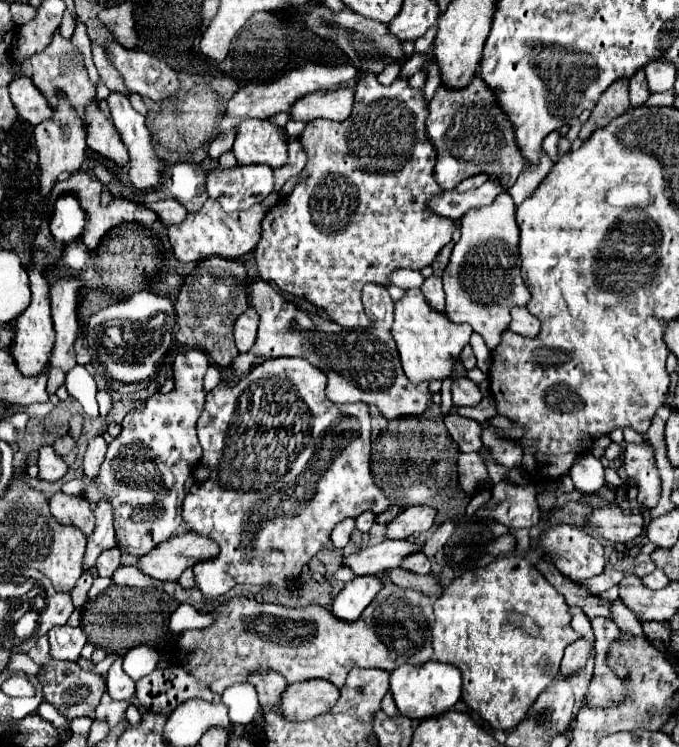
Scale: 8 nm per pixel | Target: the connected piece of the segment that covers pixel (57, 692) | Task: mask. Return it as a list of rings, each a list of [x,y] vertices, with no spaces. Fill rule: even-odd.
[[[42,635],[36,643],[34,649],[28,651],[28,655],[32,657],[32,661],[44,665],[44,673],[40,675],[40,681],[44,685],[44,701],[52,703],[62,715],[68,717],[68,721],[72,721],[74,717],[92,717],[98,703],[100,703],[100,697],[104,695],[106,691],[106,683],[104,683],[104,677],[102,675],[96,675],[96,673],[90,673],[90,671],[84,671],[78,667],[78,663],[72,663],[72,661],[56,661],[50,657],[50,651],[48,651],[48,637]]]

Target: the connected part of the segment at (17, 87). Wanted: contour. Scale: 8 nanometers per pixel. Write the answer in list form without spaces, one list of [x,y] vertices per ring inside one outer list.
[[[18,77],[14,79],[14,83],[10,83],[10,97],[12,97],[12,103],[16,105],[20,119],[28,123],[30,133],[36,125],[50,119],[50,113],[52,113],[50,103],[28,77]]]

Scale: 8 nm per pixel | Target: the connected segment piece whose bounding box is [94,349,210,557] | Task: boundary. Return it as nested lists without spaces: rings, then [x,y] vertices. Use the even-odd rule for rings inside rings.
[[[182,351],[174,361],[174,389],[168,395],[156,393],[148,397],[144,411],[130,411],[120,437],[108,445],[100,475],[94,483],[104,499],[112,503],[118,545],[130,555],[146,555],[170,539],[182,523],[182,515],[176,509],[184,501],[184,483],[190,477],[190,465],[202,457],[196,421],[206,401],[202,379],[208,367],[210,363],[204,351]],[[156,469],[160,477],[156,477]]]

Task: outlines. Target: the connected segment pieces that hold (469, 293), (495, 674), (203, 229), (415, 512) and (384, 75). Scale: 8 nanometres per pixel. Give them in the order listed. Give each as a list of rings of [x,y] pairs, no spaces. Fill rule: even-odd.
[[[508,193],[498,195],[498,197],[496,197],[490,205],[486,205],[486,207],[480,207],[480,209],[476,209],[476,211],[466,213],[466,215],[460,219],[460,231],[462,231],[460,241],[454,245],[452,255],[450,255],[450,261],[448,261],[448,265],[446,265],[444,273],[442,273],[442,283],[444,283],[444,293],[446,293],[446,317],[448,317],[452,323],[468,323],[468,325],[474,329],[474,333],[482,335],[482,339],[486,341],[486,347],[488,347],[488,349],[496,349],[496,347],[500,345],[500,335],[508,329],[512,307],[526,307],[528,301],[530,301],[530,291],[528,291],[528,287],[526,287],[526,283],[524,283],[524,279],[522,279],[522,275],[520,275],[520,257],[518,257],[518,223],[514,221],[514,217],[516,217],[516,205],[514,205],[514,201],[512,201],[512,197],[510,197]]]
[[[516,555],[500,557],[500,559],[492,561],[490,565],[482,567],[482,569],[468,571],[468,573],[456,577],[444,589],[442,597],[436,599],[434,615],[436,615],[436,623],[434,623],[434,629],[432,629],[432,647],[434,647],[434,657],[432,659],[438,661],[438,663],[450,663],[450,665],[460,669],[460,673],[462,673],[462,701],[474,713],[478,713],[480,719],[486,721],[490,725],[490,729],[494,729],[494,731],[510,731],[510,729],[514,729],[514,725],[518,725],[518,721],[522,721],[522,717],[526,717],[526,709],[530,709],[530,705],[538,699],[538,693],[544,693],[548,689],[550,681],[554,681],[554,677],[558,677],[560,661],[562,661],[566,645],[574,643],[574,631],[570,629],[570,611],[568,611],[568,605],[566,605],[562,593],[556,591],[532,563],[528,563],[526,559],[516,557]]]
[[[208,199],[200,211],[186,215],[186,219],[180,225],[168,227],[168,237],[170,237],[174,255],[182,263],[202,261],[212,255],[218,255],[224,259],[238,259],[256,247],[260,239],[262,219],[264,219],[262,205],[252,205],[250,209],[238,211],[238,213],[226,213],[218,205],[218,201]]]
[[[426,505],[408,507],[392,523],[388,523],[384,537],[386,539],[408,539],[412,535],[420,535],[434,525],[434,515],[436,511]]]
[[[388,65],[388,67],[378,75],[378,81],[380,81],[382,85],[390,85],[392,81],[396,81],[396,77],[398,77],[398,73],[400,73],[400,67],[402,67],[402,65]]]

